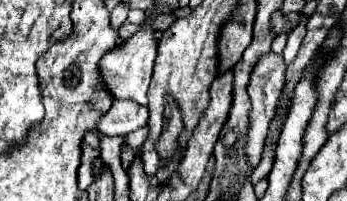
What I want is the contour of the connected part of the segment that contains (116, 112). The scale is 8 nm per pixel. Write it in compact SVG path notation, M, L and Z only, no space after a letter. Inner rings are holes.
M115 100L111 108L97 120L97 130L107 136L127 136L147 124L149 112L145 106L131 100Z

